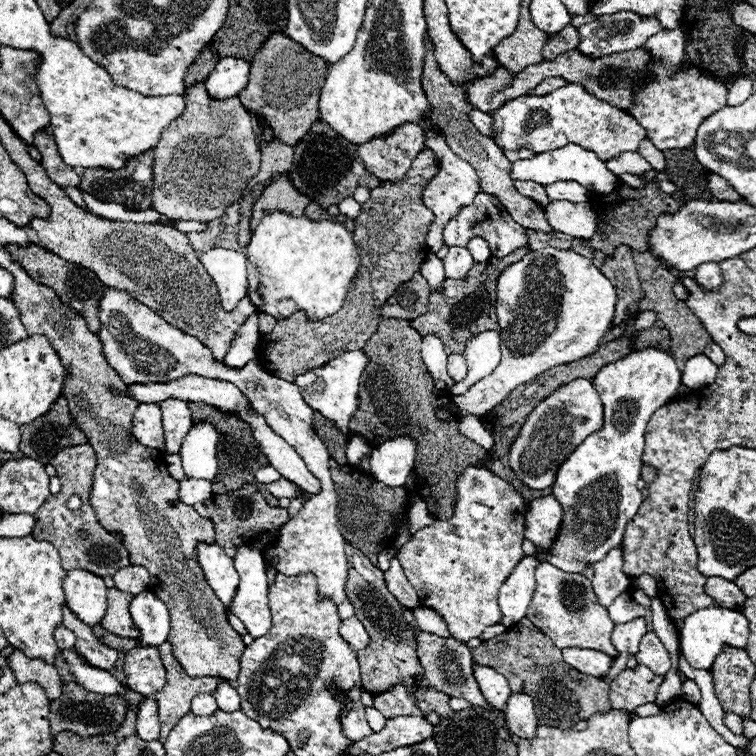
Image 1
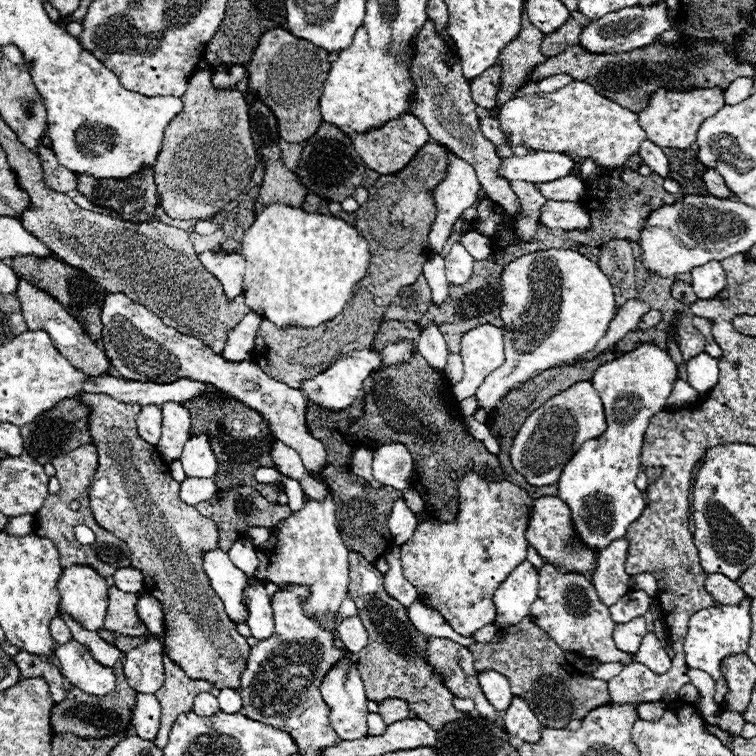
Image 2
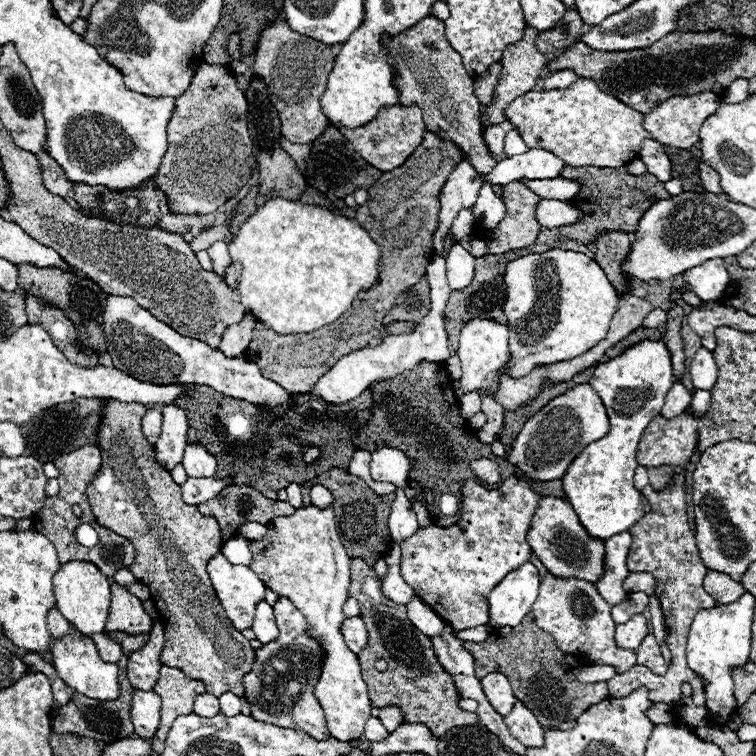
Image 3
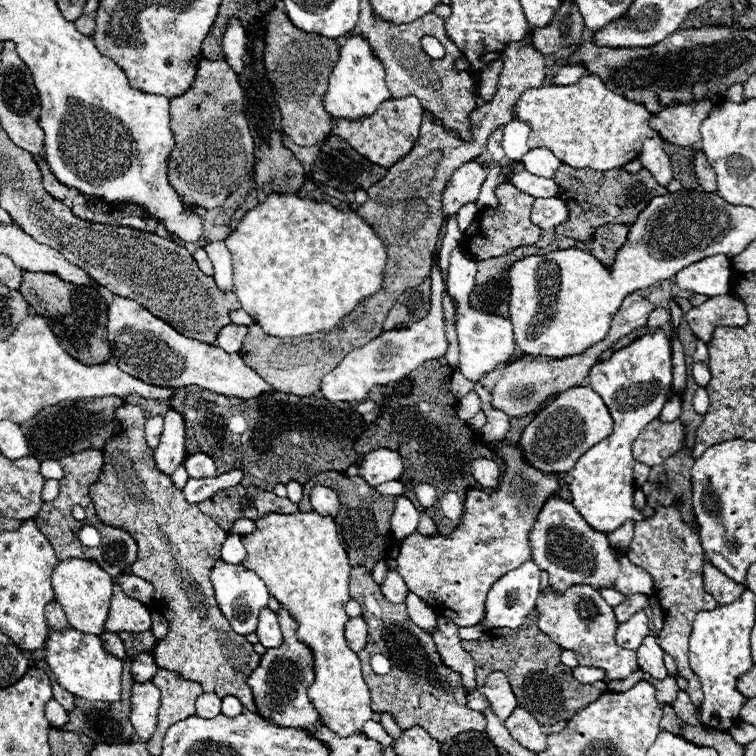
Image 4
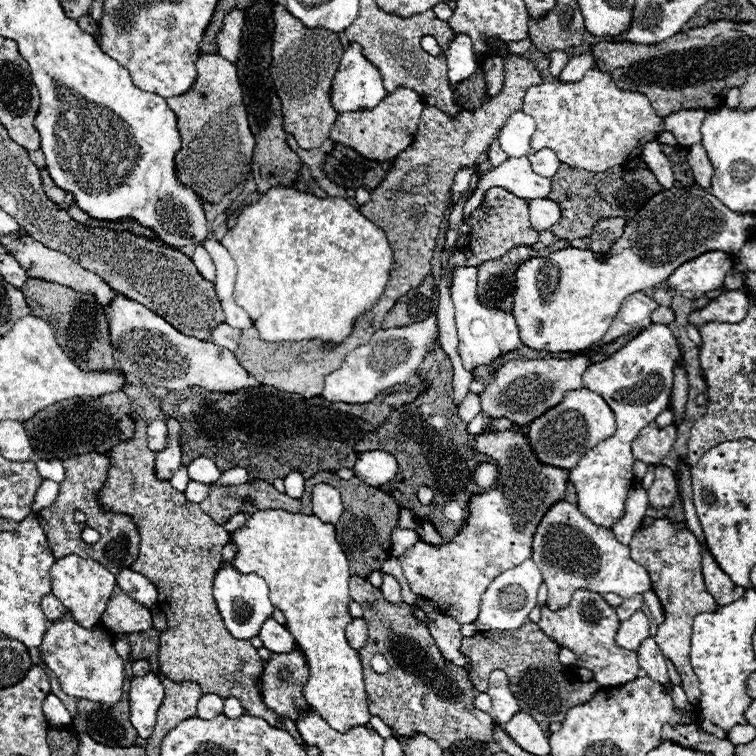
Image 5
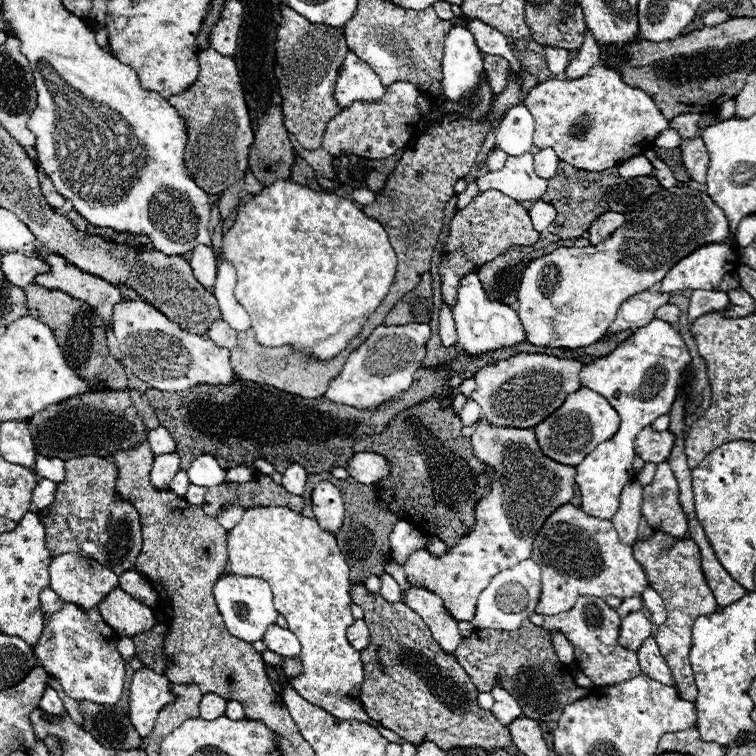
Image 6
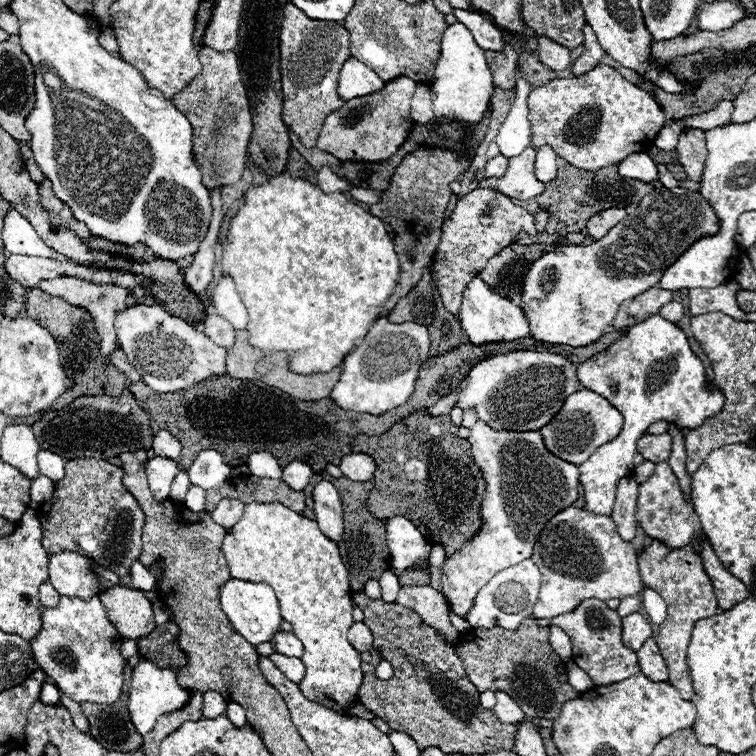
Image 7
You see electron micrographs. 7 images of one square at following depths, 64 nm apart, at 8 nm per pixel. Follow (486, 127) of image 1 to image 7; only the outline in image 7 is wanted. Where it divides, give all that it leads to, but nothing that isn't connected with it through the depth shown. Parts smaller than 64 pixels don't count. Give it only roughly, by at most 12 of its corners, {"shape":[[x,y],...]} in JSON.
{"shape":[[498,154],[488,160],[484,178],[502,178],[508,158]]}

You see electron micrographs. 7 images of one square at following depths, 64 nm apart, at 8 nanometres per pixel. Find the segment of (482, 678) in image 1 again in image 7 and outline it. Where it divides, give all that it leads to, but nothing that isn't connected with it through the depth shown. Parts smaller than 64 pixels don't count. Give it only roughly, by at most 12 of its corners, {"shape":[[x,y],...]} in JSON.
{"shape":[[496,692],[492,712],[502,724],[528,720],[508,694]]}

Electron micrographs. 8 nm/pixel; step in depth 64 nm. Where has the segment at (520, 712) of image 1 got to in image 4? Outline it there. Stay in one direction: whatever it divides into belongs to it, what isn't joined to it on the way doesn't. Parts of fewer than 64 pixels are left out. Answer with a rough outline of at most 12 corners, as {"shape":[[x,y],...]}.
{"shape":[[518,706],[504,722],[512,738],[530,752],[548,748],[540,724]]}

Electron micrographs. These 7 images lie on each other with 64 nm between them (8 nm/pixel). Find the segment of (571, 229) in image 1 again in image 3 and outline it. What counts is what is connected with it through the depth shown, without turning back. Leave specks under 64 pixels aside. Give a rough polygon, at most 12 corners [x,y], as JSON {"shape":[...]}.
{"shape":[[540,200],[536,220],[542,228],[560,228],[580,218],[570,202]]}

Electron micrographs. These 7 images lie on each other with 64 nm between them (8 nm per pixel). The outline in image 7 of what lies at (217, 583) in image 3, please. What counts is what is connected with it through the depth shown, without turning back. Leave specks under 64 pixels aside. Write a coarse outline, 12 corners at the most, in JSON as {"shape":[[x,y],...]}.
{"shape":[[228,580],[220,604],[252,644],[280,632],[278,598],[268,584]]}

